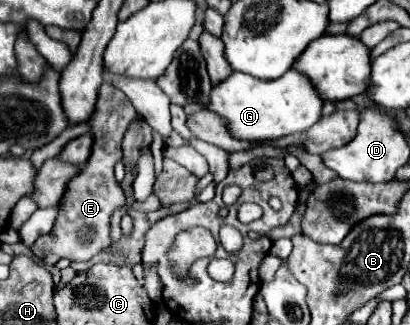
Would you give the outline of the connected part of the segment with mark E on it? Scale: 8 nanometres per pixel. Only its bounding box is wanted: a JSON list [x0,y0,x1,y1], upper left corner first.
[31,83,137,265]

